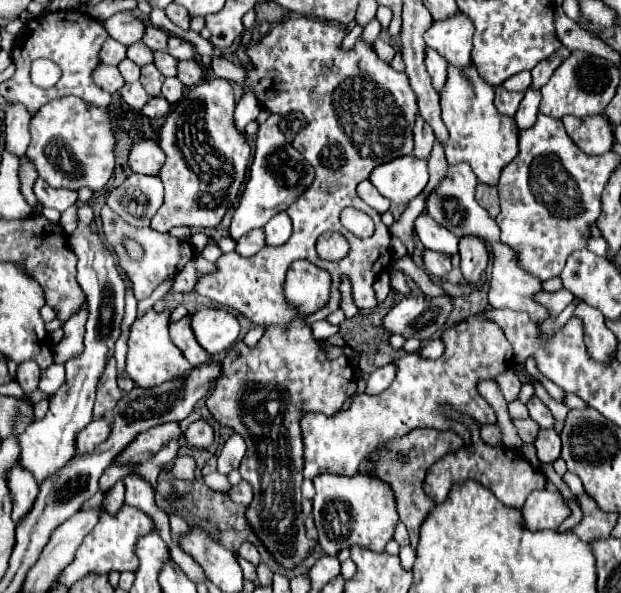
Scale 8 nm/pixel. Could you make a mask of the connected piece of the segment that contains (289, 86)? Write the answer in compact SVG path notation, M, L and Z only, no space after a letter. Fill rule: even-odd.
M292 17L286 19L284 23L276 25L268 35L262 37L260 43L254 43L248 47L248 55L254 63L254 69L242 69L236 63L216 57L212 61L212 71L216 77L240 83L242 87L252 87L258 103L268 107L272 113L294 113L300 111L306 117L306 127L296 135L296 139L292 141L294 147L304 155L304 159L314 167L316 171L316 179L310 185L310 191L306 191L306 195L302 195L302 199L298 199L298 203L294 203L286 213L290 215L292 223L294 223L294 231L290 235L290 239L280 245L280 247L266 247L260 249L256 255L250 257L240 257L234 253L224 253L218 261L216 273L204 275L198 279L196 283L196 293L218 301L220 305L226 305L238 313L242 313L246 319L250 319L256 325L262 327L270 327L270 325L278 325L278 327L288 327L292 323L292 307L286 303L284 299L284 277L288 271L288 265L296 259L306 259L322 269L326 269L332 277L332 287L330 287L330 299L326 303L326 307L318 309L314 315L306 315L304 321L310 325L314 321L326 319L332 311L338 309L340 305L340 291L338 291L338 283L340 283L340 275L348 275L352 281L352 291L354 291L354 301L358 305L360 311L366 309L374 309L378 305L376 301L376 291L374 291L374 281L376 277L390 265L392 255L390 255L390 231L388 227L380 221L380 215L368 207L356 193L356 187L360 181L368 179L370 173L378 167L384 165L392 159L404 157L412 153L414 141L412 141L412 129L414 129L414 121L418 115L418 107L416 107L416 95L410 89L408 83L408 75L406 73L398 73L396 69L392 69L388 63L380 61L378 55L374 53L374 49L364 43L362 39L358 39L358 43L354 45L356 49L350 51L340 51L340 43L342 43L346 35L346 29L334 23L324 23L324 21L316 21L310 17ZM368 109L376 109L374 111L374 121L372 123L366 119L366 111ZM344 207L356 207L362 209L364 213L368 213L374 219L374 235L370 239L358 239L356 235L352 235L350 231L346 231L340 223L340 211ZM326 231L338 231L342 233L348 243L350 243L350 251L344 259L340 261L324 261L318 257L316 253L316 239L326 233Z

